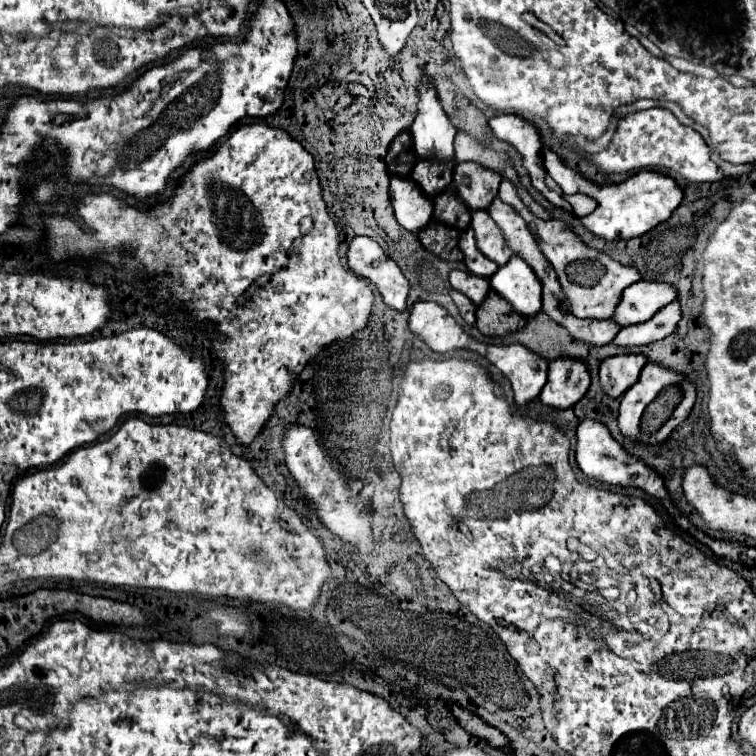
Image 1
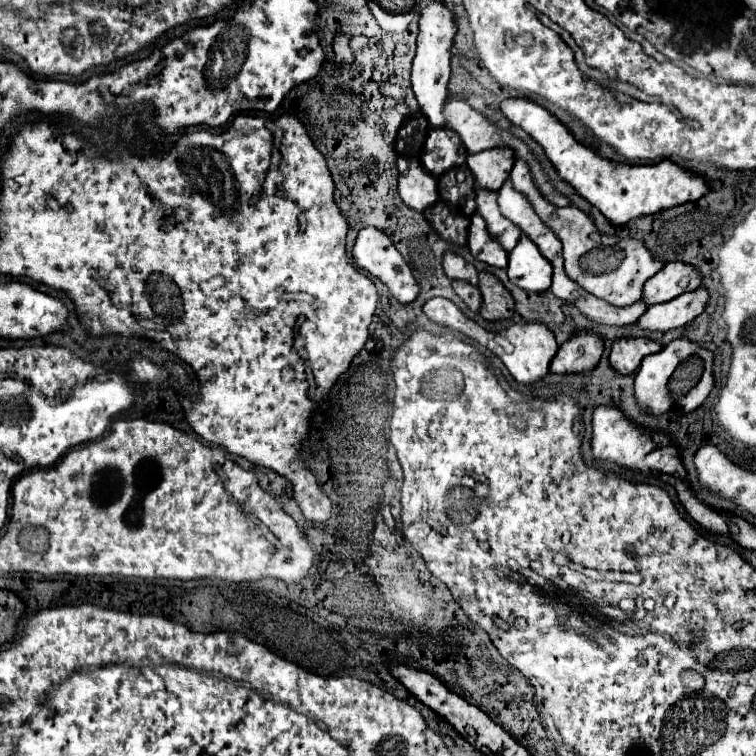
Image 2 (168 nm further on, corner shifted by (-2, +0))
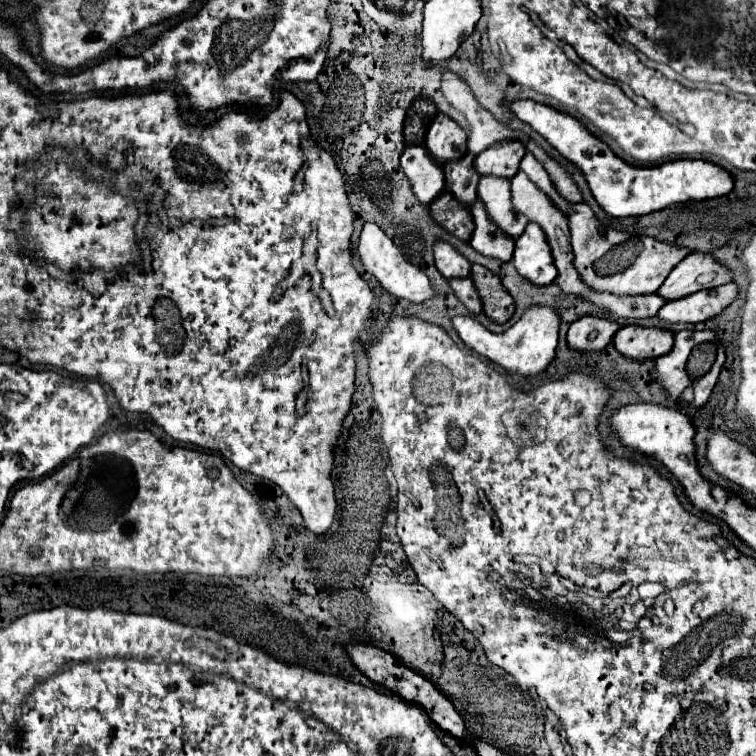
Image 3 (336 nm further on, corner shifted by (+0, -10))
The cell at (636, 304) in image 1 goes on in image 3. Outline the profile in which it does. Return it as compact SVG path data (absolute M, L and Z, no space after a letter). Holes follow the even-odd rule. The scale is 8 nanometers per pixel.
M690 253L672 269L656 295L664 301L676 301L724 283L730 283L730 271L724 265L718 265L712 255Z

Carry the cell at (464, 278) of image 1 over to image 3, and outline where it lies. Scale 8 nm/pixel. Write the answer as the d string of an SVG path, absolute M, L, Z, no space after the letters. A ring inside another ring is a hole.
M438 241L434 245L434 261L444 279L466 279L470 277L470 263L448 243Z

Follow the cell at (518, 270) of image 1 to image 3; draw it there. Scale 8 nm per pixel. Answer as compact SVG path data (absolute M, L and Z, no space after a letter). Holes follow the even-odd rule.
M528 223L524 235L516 239L512 263L518 275L532 285L546 287L556 279L556 267L552 267L548 243L544 243L544 233L536 223Z

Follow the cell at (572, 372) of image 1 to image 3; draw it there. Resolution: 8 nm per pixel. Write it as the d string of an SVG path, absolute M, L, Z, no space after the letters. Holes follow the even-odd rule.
M584 317L572 323L568 329L568 349L574 351L602 351L620 329L618 323L598 319L598 317Z

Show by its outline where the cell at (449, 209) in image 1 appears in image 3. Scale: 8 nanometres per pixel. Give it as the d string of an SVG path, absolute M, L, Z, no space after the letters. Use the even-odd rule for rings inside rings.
M464 155L464 159L460 159L458 163L448 163L448 167L442 167L446 177L446 189L466 207L474 205L480 179L480 175L476 175L476 169L472 167L472 159L474 155Z

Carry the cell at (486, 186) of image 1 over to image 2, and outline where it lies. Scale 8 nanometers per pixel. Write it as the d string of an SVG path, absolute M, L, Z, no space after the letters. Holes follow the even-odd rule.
M486 149L482 153L468 155L466 163L470 171L474 173L476 187L498 191L510 175L510 169L514 165L514 151L512 149Z

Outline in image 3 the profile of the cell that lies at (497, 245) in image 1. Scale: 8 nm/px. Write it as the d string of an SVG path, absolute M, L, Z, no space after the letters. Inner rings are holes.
M480 179L478 199L484 203L492 223L496 223L510 239L518 239L524 233L528 219L512 211L508 183L504 183L504 179Z

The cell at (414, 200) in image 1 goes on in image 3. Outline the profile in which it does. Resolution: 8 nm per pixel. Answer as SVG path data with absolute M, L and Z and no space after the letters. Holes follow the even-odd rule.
M406 147L400 157L400 167L410 181L412 193L422 205L430 205L432 199L444 191L442 167L436 167L436 163L428 159L428 151L424 151L424 147Z

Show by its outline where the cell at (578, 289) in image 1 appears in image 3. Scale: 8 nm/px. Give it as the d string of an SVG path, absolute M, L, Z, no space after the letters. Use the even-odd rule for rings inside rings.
M524 155L520 169L528 175L528 179L548 195L548 199L560 207L564 217L568 219L568 229L572 237L572 251L574 251L574 267L580 279L594 291L612 293L612 295L650 295L656 293L658 287L664 283L668 273L688 255L688 249L672 247L668 243L660 243L646 235L628 235L608 227L602 227L594 217L592 209L586 203L568 203L564 201L544 167L534 159L534 155Z

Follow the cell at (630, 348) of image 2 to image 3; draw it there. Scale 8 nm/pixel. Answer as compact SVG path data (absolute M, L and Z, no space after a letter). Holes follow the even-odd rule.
M628 325L614 335L614 347L626 359L656 359L672 349L672 333Z

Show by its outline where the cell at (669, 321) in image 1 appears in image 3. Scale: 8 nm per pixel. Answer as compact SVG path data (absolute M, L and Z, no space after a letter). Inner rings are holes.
M720 285L712 291L698 291L684 299L666 303L658 311L658 319L666 323L702 323L716 317L736 297L736 285Z

